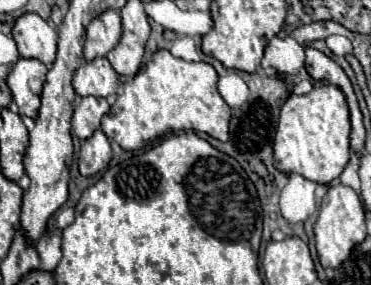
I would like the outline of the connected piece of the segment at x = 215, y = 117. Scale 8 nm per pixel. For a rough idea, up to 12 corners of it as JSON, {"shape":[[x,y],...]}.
{"shape":[[157,50],[101,130],[141,150],[179,130],[227,142],[211,64]]}

